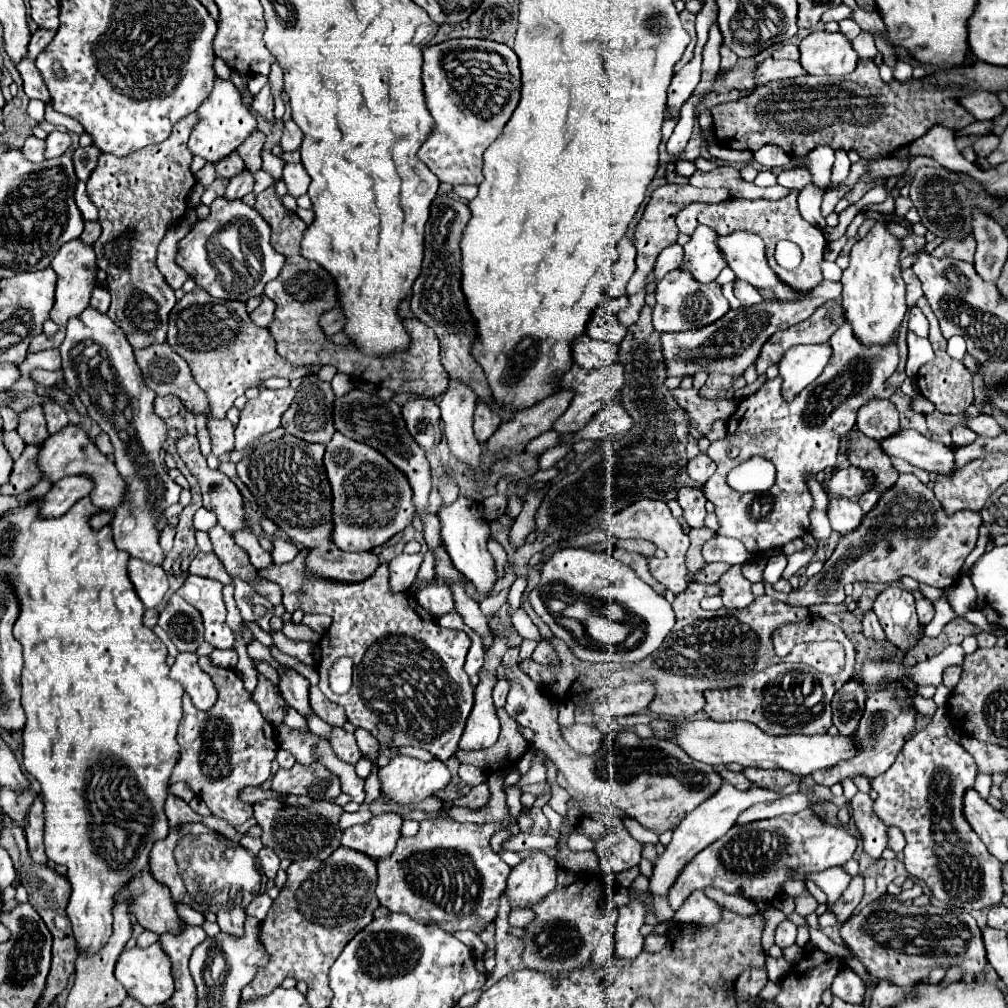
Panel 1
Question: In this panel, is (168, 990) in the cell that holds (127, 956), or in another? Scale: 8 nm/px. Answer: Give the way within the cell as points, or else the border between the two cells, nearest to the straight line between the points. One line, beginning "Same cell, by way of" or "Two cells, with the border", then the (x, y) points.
Same cell, by way of (169, 989)

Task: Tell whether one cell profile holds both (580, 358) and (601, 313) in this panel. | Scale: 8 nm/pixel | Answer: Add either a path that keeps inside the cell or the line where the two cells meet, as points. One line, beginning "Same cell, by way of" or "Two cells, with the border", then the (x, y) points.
Two cells, with the border (586, 333), (590, 338), (593, 338), (594, 340), (604, 341), (614, 346)

